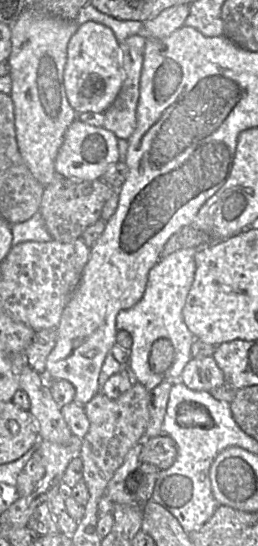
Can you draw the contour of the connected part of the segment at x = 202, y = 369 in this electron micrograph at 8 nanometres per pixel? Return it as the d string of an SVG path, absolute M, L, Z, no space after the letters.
M213 356L192 358L184 367L180 381L194 391L207 391L226 382Z

